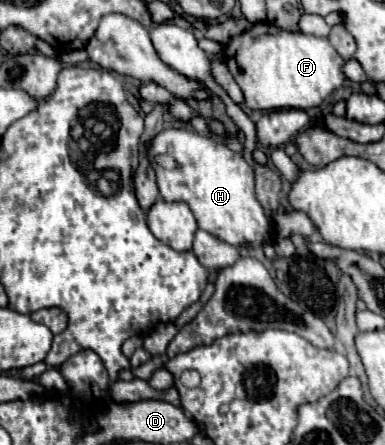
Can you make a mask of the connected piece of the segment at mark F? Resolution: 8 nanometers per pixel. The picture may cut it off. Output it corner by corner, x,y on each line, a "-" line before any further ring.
258,22
234,36
224,48
224,62
244,92
252,110
316,108
344,82
344,60
330,46
328,38
290,32
270,22

